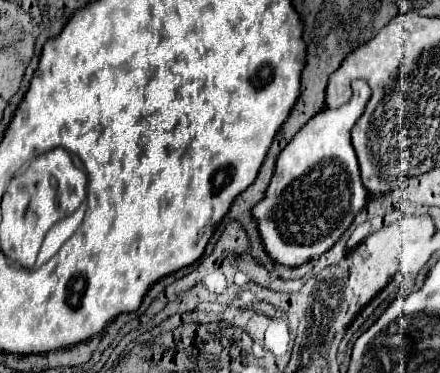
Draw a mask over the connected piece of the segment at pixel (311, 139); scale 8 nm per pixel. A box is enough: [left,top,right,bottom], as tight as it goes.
[252,80,370,268]

